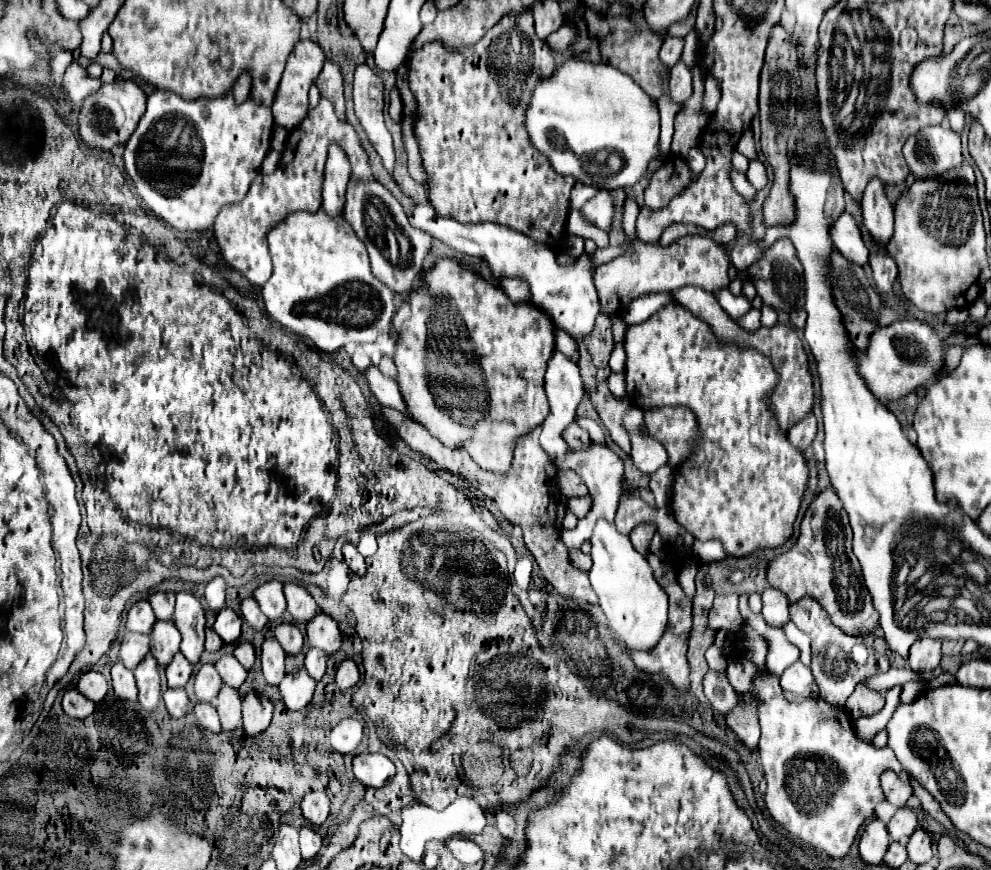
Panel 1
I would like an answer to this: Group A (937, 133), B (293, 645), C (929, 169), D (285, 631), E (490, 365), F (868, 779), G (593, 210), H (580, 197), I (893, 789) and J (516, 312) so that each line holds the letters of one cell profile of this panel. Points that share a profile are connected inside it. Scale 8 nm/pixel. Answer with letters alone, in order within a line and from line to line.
A C
B D
E J
F
G
H
I

